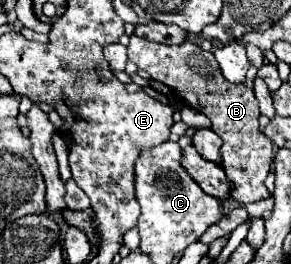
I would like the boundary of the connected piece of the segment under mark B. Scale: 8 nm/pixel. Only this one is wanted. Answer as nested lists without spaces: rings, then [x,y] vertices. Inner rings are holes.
[[[131,35],[131,43],[127,47],[127,57],[143,71],[149,73],[151,79],[165,83],[175,89],[181,99],[195,111],[207,115],[211,119],[211,129],[223,139],[221,157],[223,169],[229,177],[231,197],[241,203],[253,203],[259,199],[271,197],[265,187],[265,177],[271,169],[273,161],[273,143],[259,131],[259,109],[253,89],[245,83],[233,85],[221,77],[221,69],[213,57],[213,53],[203,51],[197,43],[185,41],[181,45],[159,45],[145,41],[137,35]]]

